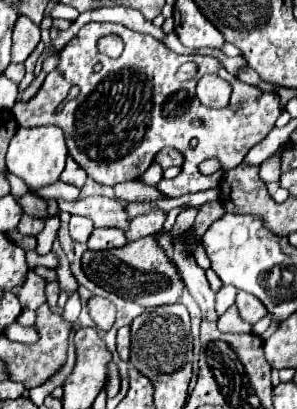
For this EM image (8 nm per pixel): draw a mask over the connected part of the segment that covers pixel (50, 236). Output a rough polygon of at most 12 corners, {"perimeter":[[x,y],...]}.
{"perimeter":[[60,214],[49,217],[36,236],[39,255],[51,251],[60,227]]}

